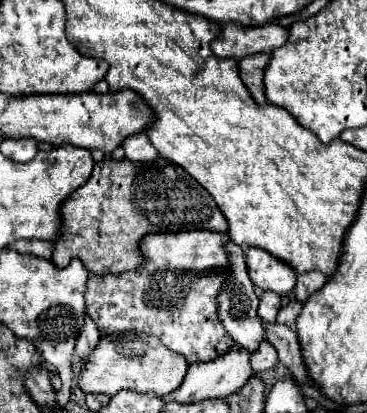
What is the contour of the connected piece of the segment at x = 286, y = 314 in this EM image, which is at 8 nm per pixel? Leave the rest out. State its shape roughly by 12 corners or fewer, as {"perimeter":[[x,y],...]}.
{"perimeter":[[290,301],[280,309],[278,323],[296,331],[296,317],[302,311],[302,303]]}

